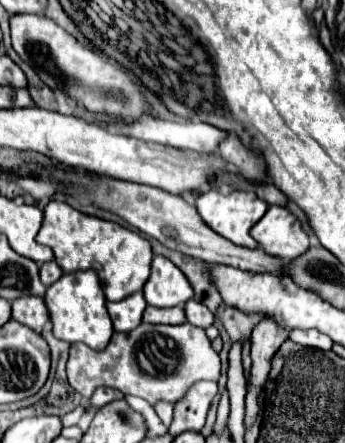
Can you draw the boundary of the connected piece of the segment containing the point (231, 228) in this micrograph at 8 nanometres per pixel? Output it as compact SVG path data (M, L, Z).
M212 188L196 198L196 210L198 210L200 218L214 232L228 238L230 242L234 242L238 246L258 246L256 240L250 236L250 228L264 216L264 212L268 210L268 204L264 200L260 200L252 190L232 190L232 192L224 194L222 190Z

